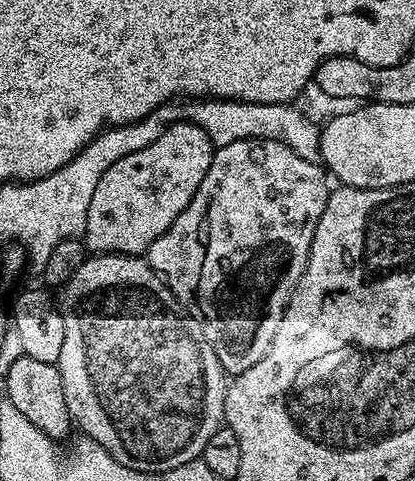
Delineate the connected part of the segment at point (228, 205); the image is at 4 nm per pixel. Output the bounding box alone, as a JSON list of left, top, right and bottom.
[145,139,332,377]

